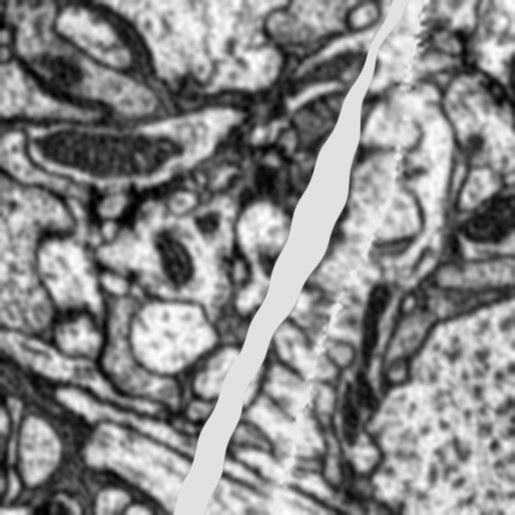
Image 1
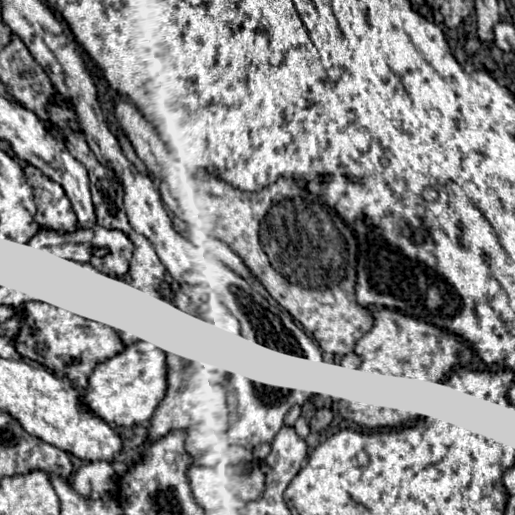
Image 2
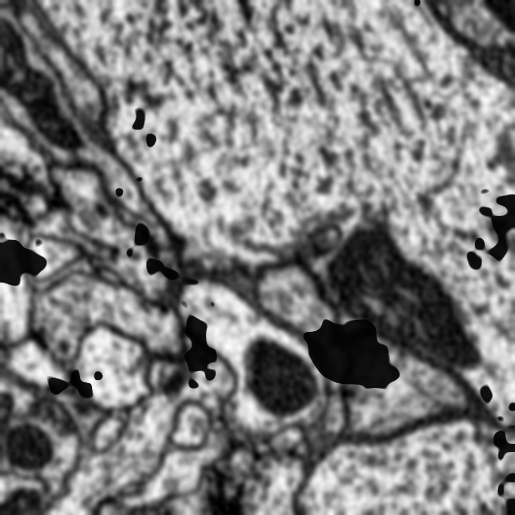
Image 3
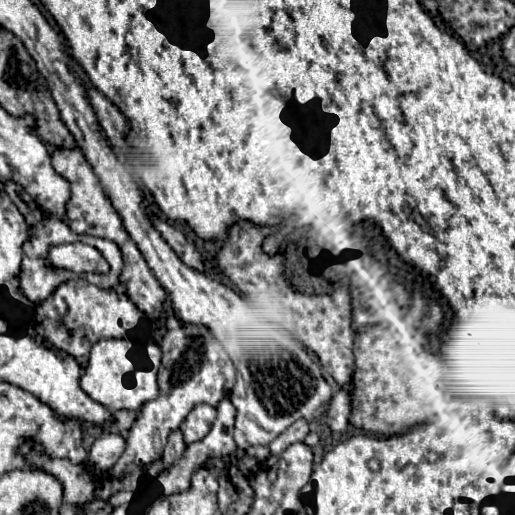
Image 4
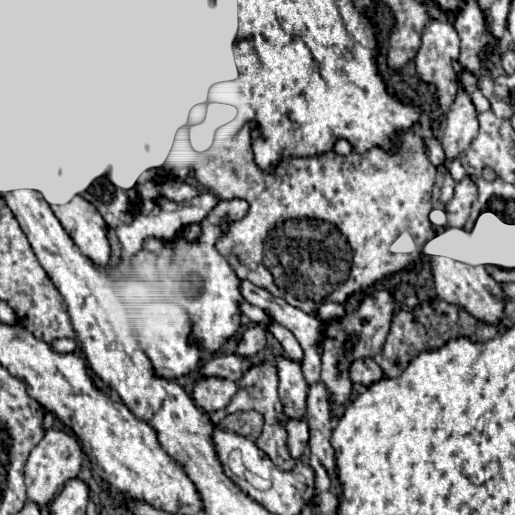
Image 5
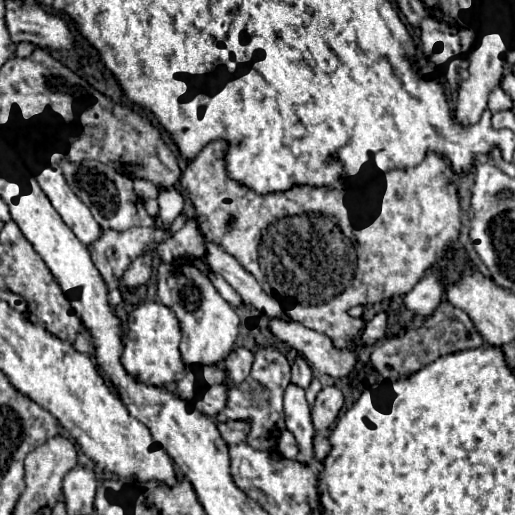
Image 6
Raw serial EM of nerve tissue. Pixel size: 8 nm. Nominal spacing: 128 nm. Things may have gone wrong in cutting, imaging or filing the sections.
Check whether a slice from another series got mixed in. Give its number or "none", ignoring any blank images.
none

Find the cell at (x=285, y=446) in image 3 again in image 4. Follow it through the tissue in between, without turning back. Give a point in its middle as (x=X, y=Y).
(x=299, y=431)

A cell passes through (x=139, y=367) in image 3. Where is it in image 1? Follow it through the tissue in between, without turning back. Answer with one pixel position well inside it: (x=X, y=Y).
(x=171, y=336)

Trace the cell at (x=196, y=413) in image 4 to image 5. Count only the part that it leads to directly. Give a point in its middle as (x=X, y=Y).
(x=211, y=394)

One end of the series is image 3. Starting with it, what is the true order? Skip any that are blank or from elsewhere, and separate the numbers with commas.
3, 4, 2, 6, 5, 1

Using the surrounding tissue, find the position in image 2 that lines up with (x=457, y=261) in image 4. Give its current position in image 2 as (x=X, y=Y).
(x=472, y=252)

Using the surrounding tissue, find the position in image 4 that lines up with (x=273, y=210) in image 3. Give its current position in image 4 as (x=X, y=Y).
(x=277, y=215)

